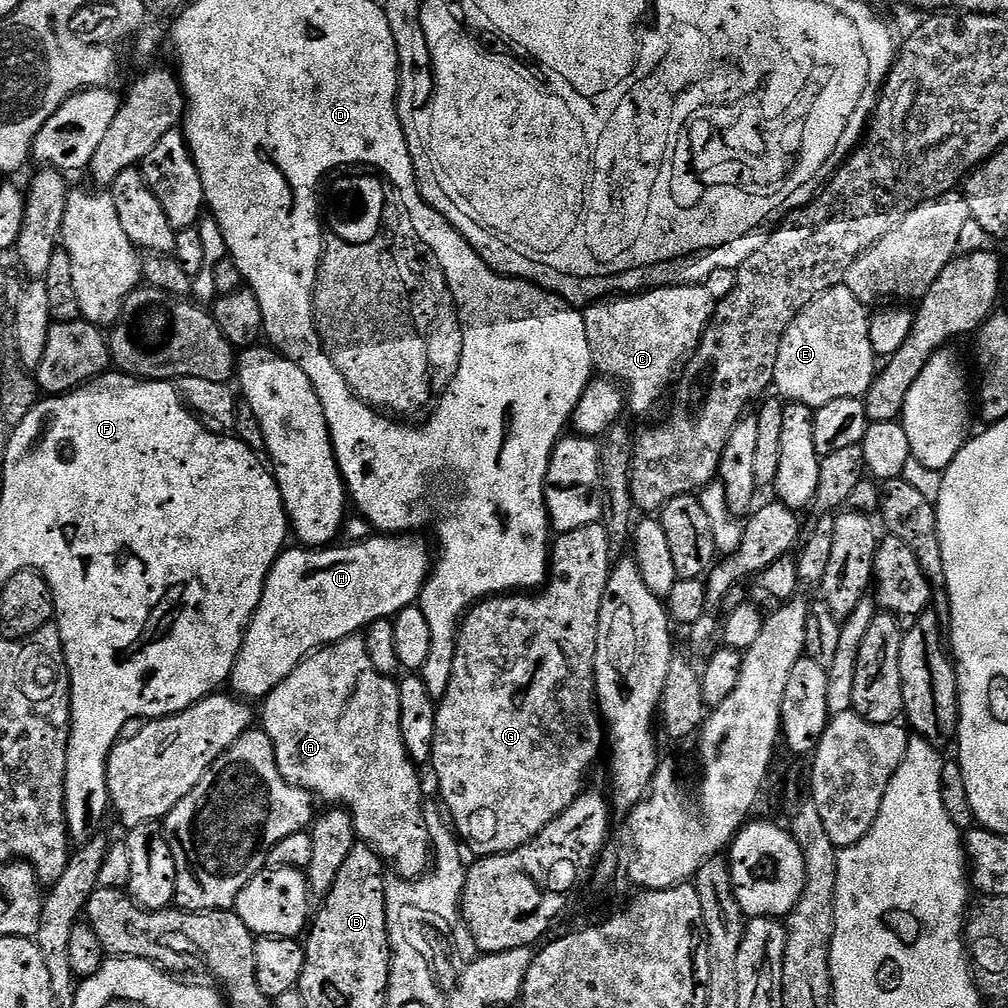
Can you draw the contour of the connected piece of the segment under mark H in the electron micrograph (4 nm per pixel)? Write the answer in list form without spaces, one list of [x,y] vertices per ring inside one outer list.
[[[376,534],[359,543],[345,543],[345,548],[285,547],[266,578],[260,604],[252,615],[252,622],[232,667],[231,691],[248,702],[263,701],[312,653],[347,636],[363,633],[376,621],[395,617],[403,608],[413,607],[419,601],[424,581],[428,579],[430,556],[428,560],[427,550],[412,539],[416,538],[408,534]]]

